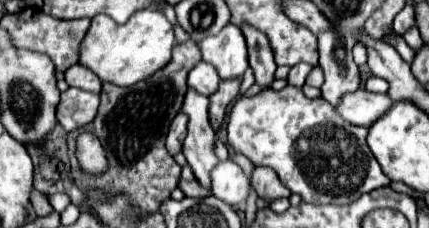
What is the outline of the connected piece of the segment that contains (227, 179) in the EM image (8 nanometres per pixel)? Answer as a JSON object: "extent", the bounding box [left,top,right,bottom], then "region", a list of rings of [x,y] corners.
{"extent":[212,158,248,206],"region":[[[230,158],[224,162],[218,162],[212,168],[212,194],[232,206],[244,202],[248,198],[248,178],[242,172],[242,168],[232,162]]]}

